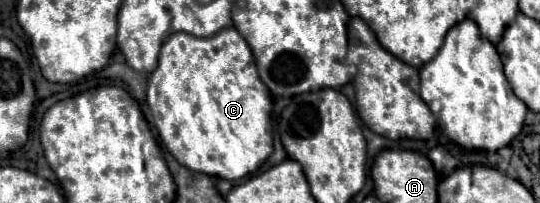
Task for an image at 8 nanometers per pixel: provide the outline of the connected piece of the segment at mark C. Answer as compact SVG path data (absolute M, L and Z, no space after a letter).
M223 28L215 36L197 38L187 32L171 34L159 54L159 64L149 76L147 104L155 118L157 132L175 160L195 172L239 180L253 174L273 152L271 148L272 98L263 86L251 48L235 28Z

